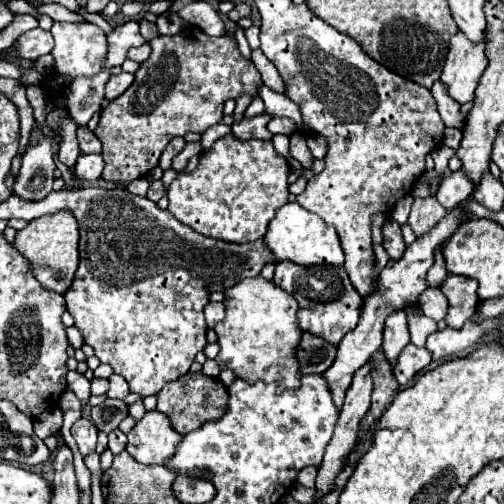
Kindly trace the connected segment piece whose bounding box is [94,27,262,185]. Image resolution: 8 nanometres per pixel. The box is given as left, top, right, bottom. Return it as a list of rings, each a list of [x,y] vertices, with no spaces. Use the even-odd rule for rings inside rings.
[[[186,27],[186,31],[180,31],[174,37],[160,35],[152,39],[150,45],[152,53],[136,71],[134,83],[126,89],[126,93],[122,93],[118,99],[106,105],[98,127],[94,129],[96,137],[102,143],[102,155],[106,161],[102,179],[110,183],[128,185],[130,181],[144,177],[150,169],[158,167],[160,155],[164,147],[170,143],[170,139],[182,137],[188,131],[204,133],[210,125],[222,121],[224,103],[228,99],[238,99],[242,93],[250,93],[256,97],[258,87],[262,85],[258,69],[252,65],[252,61],[240,55],[236,39],[232,35],[208,37],[198,27]]]

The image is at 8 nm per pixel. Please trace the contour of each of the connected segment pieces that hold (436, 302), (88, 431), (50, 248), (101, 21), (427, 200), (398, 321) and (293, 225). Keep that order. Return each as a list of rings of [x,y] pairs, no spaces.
[[[440,287],[436,289],[426,289],[422,295],[420,295],[420,307],[422,307],[422,313],[426,317],[430,317],[432,321],[442,321],[446,317],[446,311],[448,311],[448,299],[446,295],[440,291]]]
[[[78,419],[74,425],[72,425],[72,437],[76,439],[78,443],[78,449],[80,453],[86,457],[90,453],[94,453],[96,449],[96,441],[98,441],[98,429],[94,427],[94,423],[90,423],[90,419]]]
[[[62,211],[58,215],[44,215],[44,217],[30,221],[30,225],[26,229],[18,231],[14,245],[26,259],[30,259],[36,279],[44,287],[64,295],[64,291],[70,289],[70,285],[74,281],[74,273],[78,269],[78,261],[80,261],[78,239],[80,239],[80,235],[78,235],[76,219],[72,215],[68,215],[68,211]]]
[[[80,7],[80,9],[76,9],[76,13],[80,13],[80,15],[82,15],[82,17],[84,17],[86,21],[90,21],[90,23],[99,26],[106,35],[109,35],[114,30],[110,26],[110,24],[104,18],[102,18],[101,14],[90,13],[90,11],[86,11],[84,7]]]
[[[416,197],[412,203],[408,223],[416,235],[422,235],[430,231],[444,215],[446,215],[446,209],[436,201],[436,197],[424,197],[424,199]]]
[[[396,311],[386,319],[386,329],[384,329],[384,343],[382,351],[388,359],[388,363],[394,367],[398,355],[402,349],[410,343],[410,333],[408,333],[408,323],[406,323],[406,313]]]
[[[286,203],[278,209],[278,215],[270,221],[264,239],[278,261],[292,261],[296,265],[344,265],[344,251],[336,229],[298,203]]]

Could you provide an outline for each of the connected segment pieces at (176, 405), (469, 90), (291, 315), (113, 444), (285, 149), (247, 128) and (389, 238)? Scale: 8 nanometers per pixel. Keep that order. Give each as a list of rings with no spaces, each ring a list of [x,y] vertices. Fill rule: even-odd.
[[[186,373],[182,379],[166,383],[162,391],[158,393],[158,411],[166,413],[172,421],[172,427],[186,435],[190,431],[196,431],[208,421],[216,421],[226,413],[228,405],[228,391],[226,385],[220,379],[206,377],[204,373]]]
[[[458,33],[454,35],[454,39],[450,39],[450,53],[440,81],[446,85],[448,95],[456,103],[464,105],[474,101],[474,91],[486,69],[486,55],[484,55],[486,43],[474,47],[470,45],[470,41],[456,41],[456,39],[466,39],[466,35]]]
[[[264,277],[244,279],[226,291],[226,317],[216,323],[220,369],[232,369],[246,383],[278,383],[280,389],[298,389],[302,373],[296,359],[296,347],[302,337],[298,327],[298,301]]]
[[[120,429],[112,431],[112,433],[108,435],[108,439],[110,439],[108,449],[110,449],[114,455],[118,455],[120,451],[124,451],[124,449],[126,449],[126,435],[124,435]]]
[[[274,135],[274,137],[272,137],[274,149],[276,149],[282,157],[286,157],[286,159],[290,159],[290,141],[288,141],[288,139],[290,139],[288,135]]]
[[[266,111],[262,115],[256,115],[256,117],[242,119],[242,121],[232,125],[232,133],[238,139],[270,139],[272,133],[266,129],[270,119],[272,119],[272,115],[268,115]]]
[[[388,219],[382,225],[382,237],[384,237],[384,249],[390,255],[390,259],[400,259],[400,255],[404,255],[404,249],[406,249],[400,225]]]

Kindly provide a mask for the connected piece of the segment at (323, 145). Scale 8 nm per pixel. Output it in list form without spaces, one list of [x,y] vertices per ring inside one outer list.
[[[310,135],[308,137],[308,147],[310,147],[314,159],[324,159],[326,151],[328,151],[328,141],[322,135]]]

